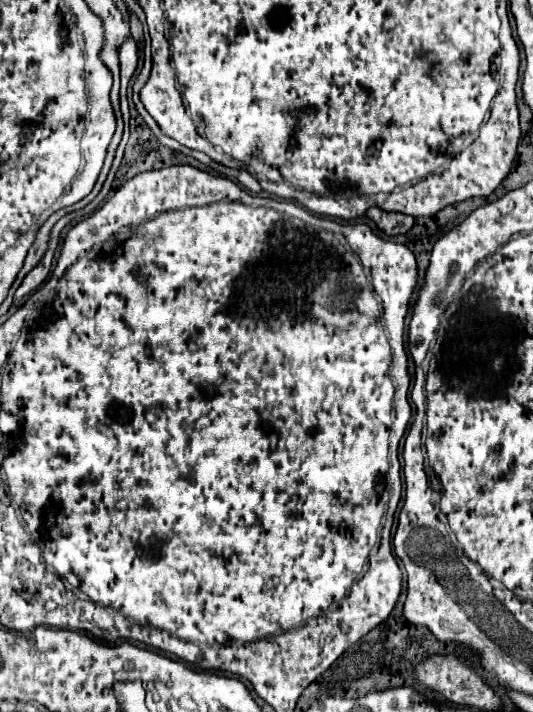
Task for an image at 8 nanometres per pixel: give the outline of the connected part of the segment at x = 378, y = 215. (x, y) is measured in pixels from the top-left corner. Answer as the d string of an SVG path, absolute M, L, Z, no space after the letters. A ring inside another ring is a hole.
M370 207L366 215L386 233L386 235L400 235L406 233L414 225L414 217L394 211L384 211L380 207Z

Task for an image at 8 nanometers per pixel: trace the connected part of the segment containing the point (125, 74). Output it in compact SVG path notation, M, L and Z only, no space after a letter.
M128 39L122 47L120 47L120 71L122 71L122 87L120 87L120 103L122 103L122 111L128 111L128 101L126 101L126 87L128 81L132 79L134 71L138 67L138 47L134 39Z

